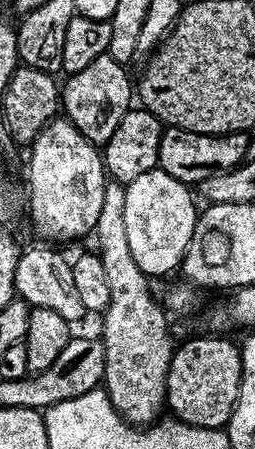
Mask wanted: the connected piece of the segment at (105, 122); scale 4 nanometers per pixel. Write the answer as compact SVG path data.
M107 54L94 58L90 66L85 66L83 70L71 73L67 77L68 81L62 84L62 112L63 115L76 127L90 143L102 146L114 134L118 122L122 122L122 114L126 114L134 104L134 80L128 77L129 69L120 64L114 57Z

